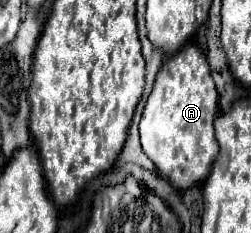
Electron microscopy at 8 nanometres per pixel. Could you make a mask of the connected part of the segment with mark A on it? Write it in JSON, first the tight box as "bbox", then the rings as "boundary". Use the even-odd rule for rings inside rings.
{"bbox":[140,43,218,191],"boundary":[[[186,43],[178,53],[166,57],[158,69],[140,121],[142,151],[176,189],[184,191],[208,177],[218,155],[212,127],[218,111],[218,91],[210,75],[206,53],[194,43]]]}

